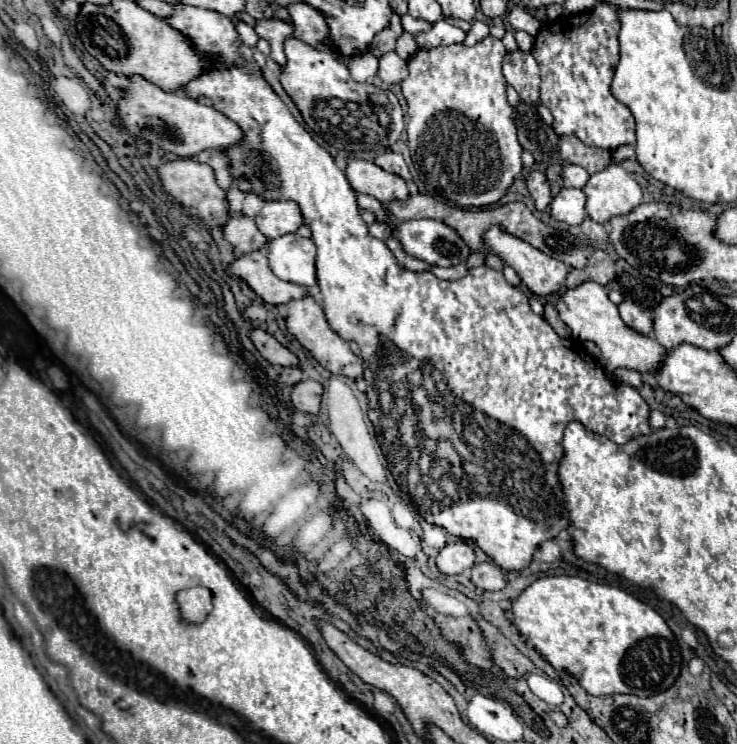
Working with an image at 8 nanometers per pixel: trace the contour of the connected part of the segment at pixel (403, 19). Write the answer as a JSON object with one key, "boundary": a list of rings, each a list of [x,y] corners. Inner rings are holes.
{"boundary":[[[402,14],[402,16],[400,16],[400,24],[402,24],[402,28],[404,28],[406,32],[424,32],[424,30],[430,28],[428,22],[416,20],[416,18],[412,18],[410,14]]]}

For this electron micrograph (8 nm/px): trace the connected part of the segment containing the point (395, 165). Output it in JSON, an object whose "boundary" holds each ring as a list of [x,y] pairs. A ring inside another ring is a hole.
{"boundary":[[[386,150],[386,152],[382,152],[382,154],[378,154],[378,156],[376,156],[376,164],[378,164],[380,168],[384,168],[386,172],[392,172],[392,174],[402,176],[402,178],[406,180],[406,184],[408,184],[408,188],[410,188],[410,192],[412,192],[412,194],[416,194],[416,192],[418,192],[416,184],[412,182],[410,170],[408,170],[408,166],[406,166],[406,162],[404,162],[402,154],[396,154],[396,152],[392,152],[392,150]]]}

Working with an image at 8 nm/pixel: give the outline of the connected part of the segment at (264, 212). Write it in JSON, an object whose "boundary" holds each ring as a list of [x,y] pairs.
{"boundary":[[[278,200],[278,202],[264,204],[260,214],[256,216],[256,224],[266,238],[278,238],[296,232],[300,224],[304,224],[304,220],[302,220],[300,206],[296,202]]]}

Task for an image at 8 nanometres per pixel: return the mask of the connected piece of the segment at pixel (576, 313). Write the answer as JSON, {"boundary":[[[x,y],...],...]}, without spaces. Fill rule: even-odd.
{"boundary":[[[586,280],[582,284],[578,284],[576,288],[562,288],[560,292],[552,294],[554,298],[554,306],[560,314],[560,318],[568,324],[568,328],[572,330],[572,336],[578,342],[594,342],[602,356],[600,356],[600,366],[608,372],[616,370],[616,368],[632,368],[632,370],[640,370],[644,372],[654,372],[658,368],[658,364],[664,360],[666,350],[650,336],[638,334],[636,330],[628,328],[620,314],[618,314],[618,306],[610,302],[606,290],[602,284]]]}

